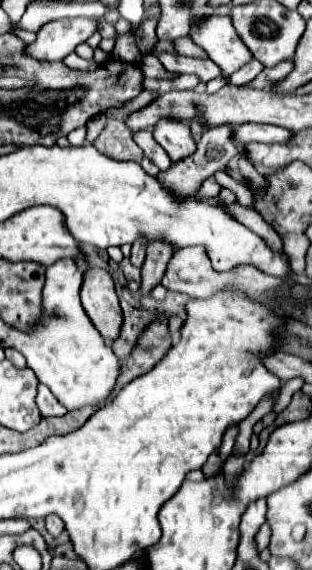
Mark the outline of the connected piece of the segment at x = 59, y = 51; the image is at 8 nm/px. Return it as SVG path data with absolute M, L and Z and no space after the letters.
M63 18L45 24L27 54L39 60L63 60L99 30L97 18Z

